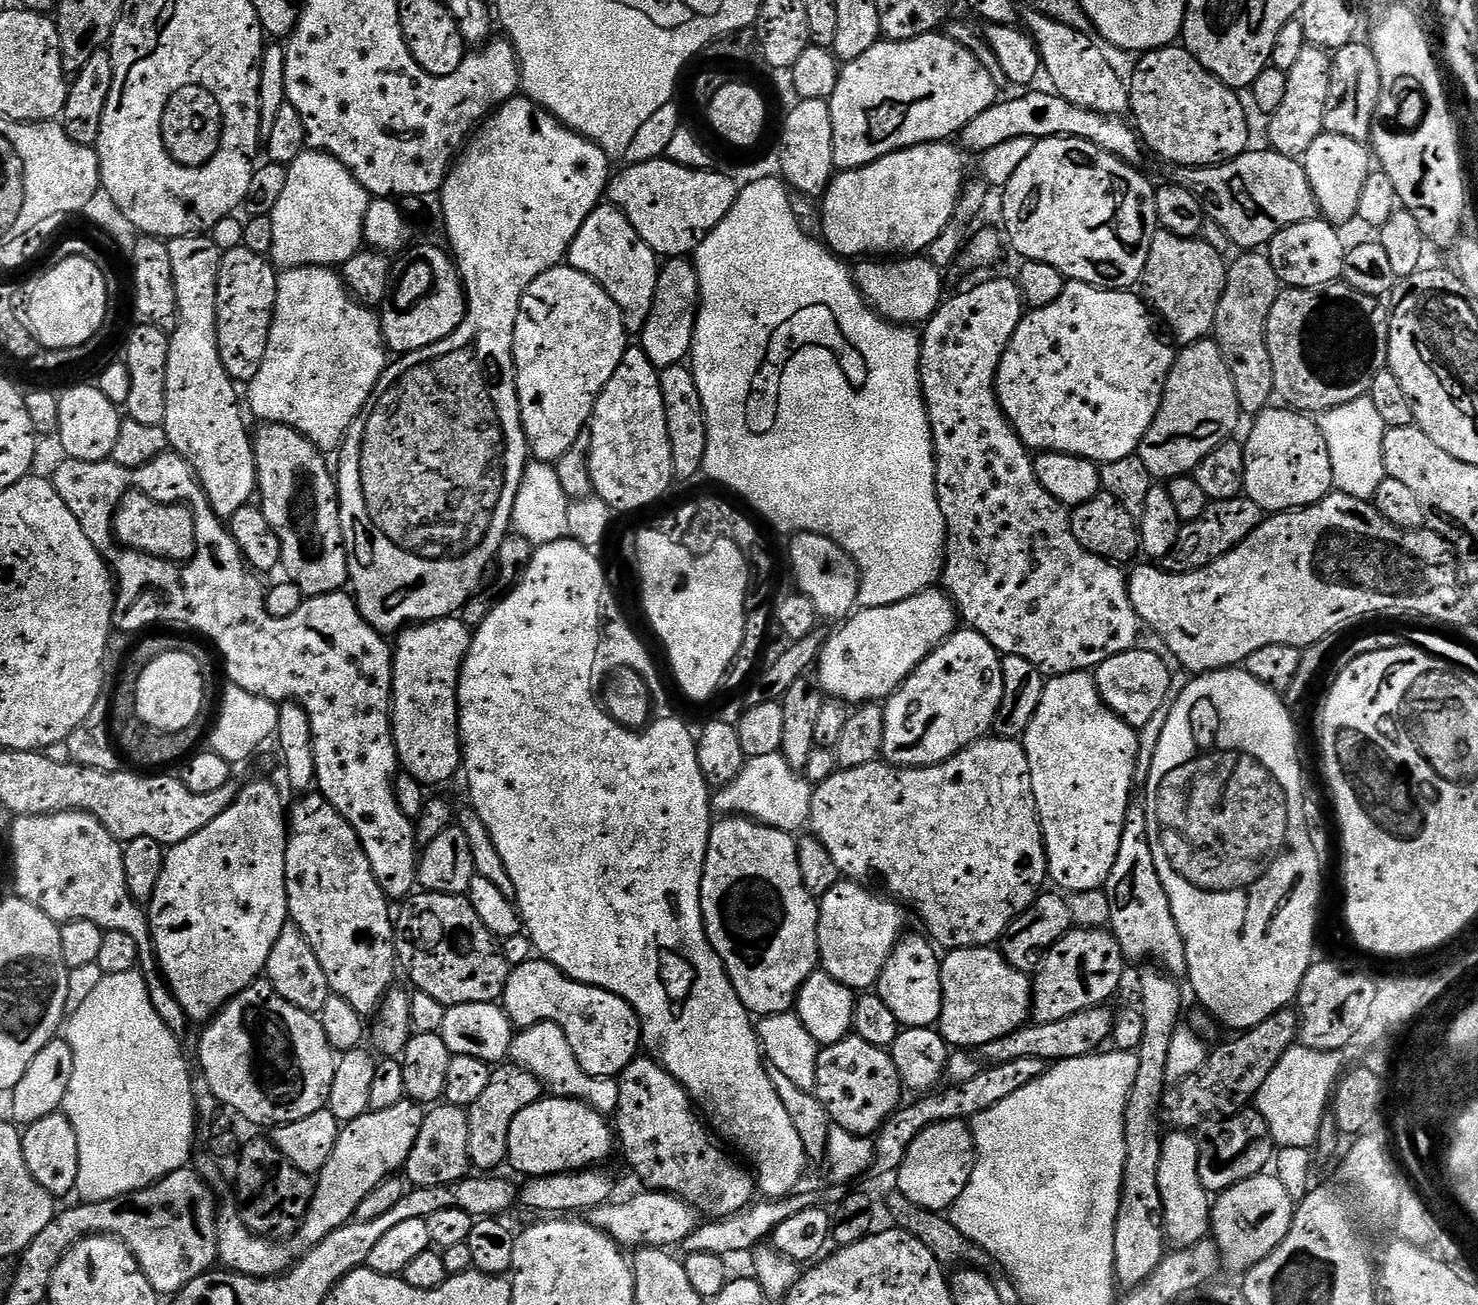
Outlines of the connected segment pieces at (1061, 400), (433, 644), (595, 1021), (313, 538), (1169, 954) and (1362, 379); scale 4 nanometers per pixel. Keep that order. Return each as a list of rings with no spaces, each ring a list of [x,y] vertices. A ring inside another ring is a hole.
[[[1073,280],[1065,283],[1062,294],[1058,294],[1057,300],[1050,302],[1050,306],[1033,308],[1021,318],[1018,330],[1014,330],[1008,343],[1008,349],[1004,351],[1004,357],[1000,360],[996,371],[996,396],[1000,399],[1000,408],[1004,411],[1004,417],[1012,425],[1012,429],[1018,434],[1021,442],[1033,453],[1061,452],[1071,456],[1080,456],[1083,460],[1090,460],[1097,466],[1118,462],[1118,458],[1126,458],[1139,453],[1142,438],[1146,434],[1146,430],[1150,430],[1160,409],[1164,387],[1168,381],[1172,363],[1176,361],[1176,352],[1167,339],[1164,341],[1156,333],[1156,328],[1152,325],[1153,313],[1147,303],[1137,293],[1136,297],[1134,293],[1135,291],[1132,290],[1095,288]]]
[[[447,616],[405,627],[394,640],[392,733],[396,759],[407,775],[425,786],[444,784],[462,768],[458,682],[472,634],[463,619]]]
[[[543,958],[517,964],[509,971],[502,1007],[520,1030],[547,1020],[557,1023],[568,1035],[582,1070],[590,1076],[619,1077],[642,1048],[640,1019],[632,1005],[606,990],[570,979]]]
[[[267,422],[259,425],[260,429],[254,432],[252,436],[252,449],[256,455],[256,486],[258,489],[258,507],[266,514],[266,522],[270,522],[270,526],[274,530],[274,534],[278,534],[278,542],[280,543],[280,562],[283,571],[288,571],[287,579],[293,584],[297,584],[304,591],[305,597],[321,596],[322,594],[330,594],[331,592],[341,591],[349,583],[348,579],[348,555],[344,549],[344,539],[342,538],[342,522],[340,521],[340,502],[338,499],[338,480],[328,469],[328,464],[324,461],[325,453],[317,448],[315,444],[311,444],[308,439],[298,430],[294,430],[285,424],[269,424]]]
[[[1129,803],[1122,842],[1118,842],[1118,858],[1114,862],[1114,870],[1110,870],[1106,891],[1110,902],[1108,924],[1118,946],[1122,946],[1125,961],[1153,956],[1163,971],[1176,978],[1183,977],[1188,970],[1186,946],[1182,942],[1182,934],[1178,934],[1178,922],[1174,922],[1170,898],[1166,898],[1162,878],[1158,878],[1158,870],[1154,866],[1143,803]]]
[[[1337,282],[1317,288],[1285,287],[1270,310],[1266,342],[1274,366],[1275,395],[1287,407],[1305,414],[1331,408],[1367,396],[1376,375],[1388,367],[1388,308],[1377,297],[1362,294],[1349,284]]]

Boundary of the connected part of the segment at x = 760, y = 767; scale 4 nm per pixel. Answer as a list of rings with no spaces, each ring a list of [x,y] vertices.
[[[780,751],[762,754],[762,758],[745,759],[744,769],[730,783],[715,793],[714,808],[720,814],[746,816],[771,828],[783,832],[799,833],[800,827],[807,825],[812,818],[813,785],[798,774]]]

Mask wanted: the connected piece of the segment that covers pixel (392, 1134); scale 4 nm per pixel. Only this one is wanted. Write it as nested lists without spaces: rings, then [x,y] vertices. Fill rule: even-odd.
[[[406,1098],[402,1102],[398,1102],[398,1106],[390,1106],[390,1110],[378,1110],[377,1112],[369,1110],[360,1117],[354,1118],[353,1121],[345,1123],[340,1129],[338,1146],[334,1146],[334,1154],[330,1158],[330,1162],[326,1162],[326,1166],[318,1174],[318,1183],[316,1184],[316,1193],[312,1199],[312,1205],[308,1208],[308,1213],[304,1216],[300,1229],[287,1242],[256,1235],[244,1224],[244,1219],[240,1217],[240,1209],[235,1203],[228,1204],[225,1208],[223,1205],[219,1209],[216,1221],[220,1235],[218,1238],[219,1263],[225,1269],[257,1278],[281,1276],[282,1273],[288,1271],[296,1263],[298,1254],[311,1251],[316,1244],[321,1244],[331,1232],[353,1223],[358,1206],[362,1206],[366,1194],[370,1194],[370,1190],[377,1188],[384,1180],[395,1177],[399,1173],[396,1171],[399,1168],[401,1171],[407,1165],[410,1150],[414,1150],[414,1142],[418,1138],[418,1130],[422,1130],[425,1111],[425,1105],[417,1104],[415,1100]]]

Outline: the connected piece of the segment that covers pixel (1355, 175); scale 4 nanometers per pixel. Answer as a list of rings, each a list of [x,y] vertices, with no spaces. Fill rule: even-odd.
[[[1325,131],[1314,138],[1314,143],[1310,145],[1310,150],[1306,150],[1302,163],[1319,208],[1319,215],[1337,226],[1355,221],[1358,198],[1362,198],[1362,186],[1366,186],[1368,173],[1374,168],[1369,149],[1359,140],[1342,138],[1342,134]]]

